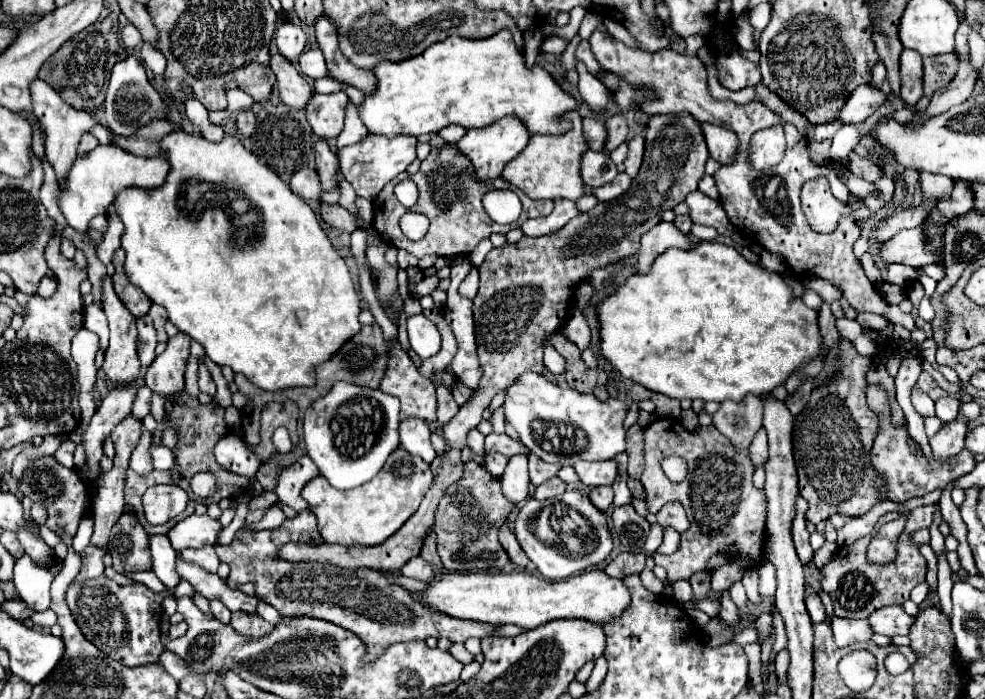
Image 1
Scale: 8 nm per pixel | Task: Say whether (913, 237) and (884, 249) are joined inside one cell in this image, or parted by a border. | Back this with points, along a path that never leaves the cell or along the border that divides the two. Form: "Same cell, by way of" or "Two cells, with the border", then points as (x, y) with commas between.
Same cell, by way of (898, 243)

